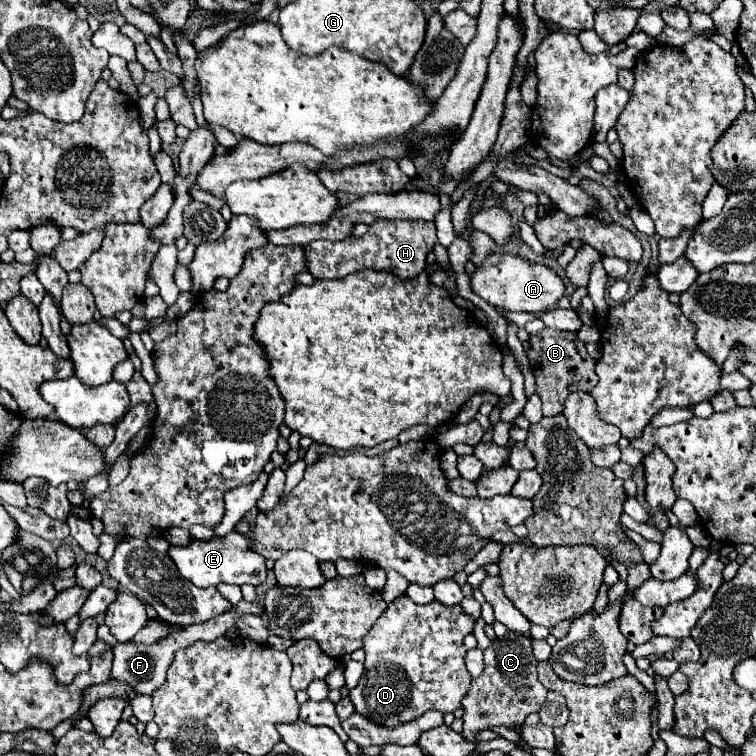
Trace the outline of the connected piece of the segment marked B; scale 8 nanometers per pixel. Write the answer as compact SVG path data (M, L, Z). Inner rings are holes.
M542 329L540 333L530 335L528 341L524 341L522 345L530 359L530 367L536 377L536 393L542 399L542 413L546 417L554 417L562 413L564 399L568 399L572 391L592 391L592 387L598 383L594 373L596 363L588 355L584 343L576 337L576 333Z

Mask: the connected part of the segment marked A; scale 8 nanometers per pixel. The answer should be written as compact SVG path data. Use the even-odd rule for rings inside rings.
M498 251L490 253L482 261L482 265L476 265L476 271L470 275L470 287L492 307L502 307L506 311L526 311L526 313L548 311L564 295L564 283L552 269L538 263L528 263L518 255Z

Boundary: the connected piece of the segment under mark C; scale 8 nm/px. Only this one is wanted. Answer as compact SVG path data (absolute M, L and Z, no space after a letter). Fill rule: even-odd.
M508 631L502 639L484 649L484 671L472 679L468 693L462 699L464 729L462 735L472 743L476 733L492 727L518 727L530 713L540 711L548 691L538 681L538 661L532 653L532 637Z

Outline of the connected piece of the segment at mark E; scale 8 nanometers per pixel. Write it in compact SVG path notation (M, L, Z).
M232 531L222 539L202 539L202 541L192 541L186 547L180 545L170 545L168 549L170 559L174 561L174 565L178 567L178 571L182 573L184 579L192 581L196 587L212 587L218 583L230 583L230 585L260 585L266 579L266 565L264 565L264 557L260 557L258 553L254 553L248 547L248 537Z

